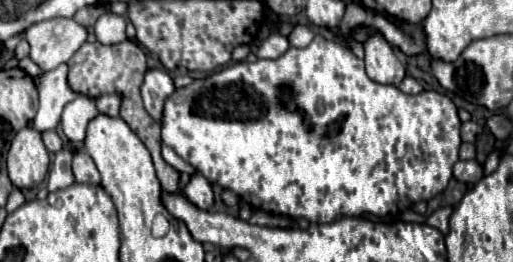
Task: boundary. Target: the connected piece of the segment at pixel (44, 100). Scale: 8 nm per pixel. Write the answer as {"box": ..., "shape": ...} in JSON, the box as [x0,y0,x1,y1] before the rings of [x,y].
{"box":[33,63,79,133],"shape":[[[65,63],[53,71],[47,71],[47,73],[41,73],[39,77],[35,77],[35,85],[39,91],[39,109],[33,119],[33,127],[43,133],[47,129],[57,127],[63,107],[69,101],[77,99],[79,93],[75,93],[69,87]]]}

